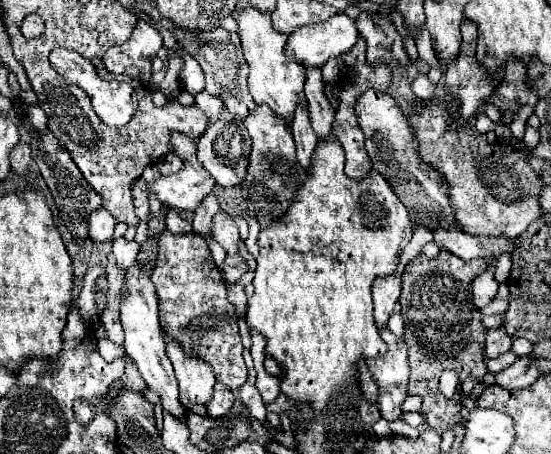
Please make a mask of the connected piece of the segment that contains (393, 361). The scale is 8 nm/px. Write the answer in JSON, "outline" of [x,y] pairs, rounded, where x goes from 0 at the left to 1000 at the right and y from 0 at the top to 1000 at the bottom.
{"outline":[[[706,722],[688,727],[695,753],[706,762],[699,784],[681,793],[662,789],[673,828],[688,846],[684,899],[691,921],[721,925],[728,916],[728,885],[739,877],[739,837],[742,837],[742,802],[739,802],[739,762],[728,744],[721,744]]]}

